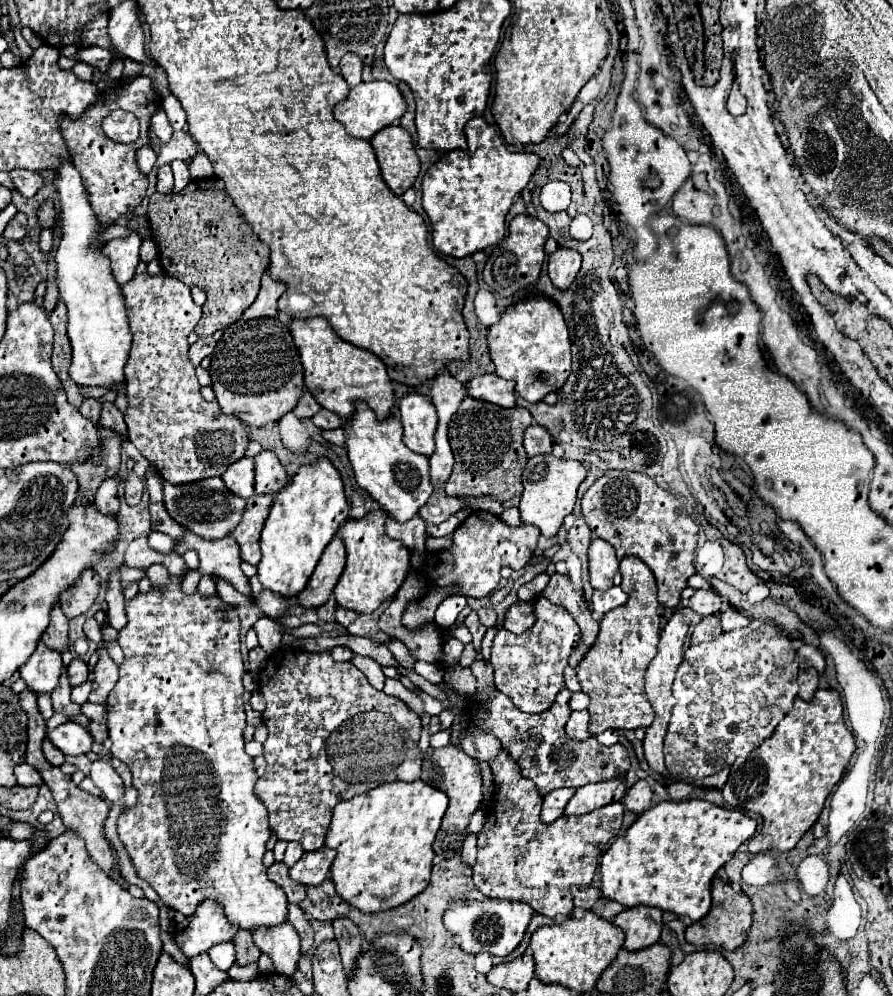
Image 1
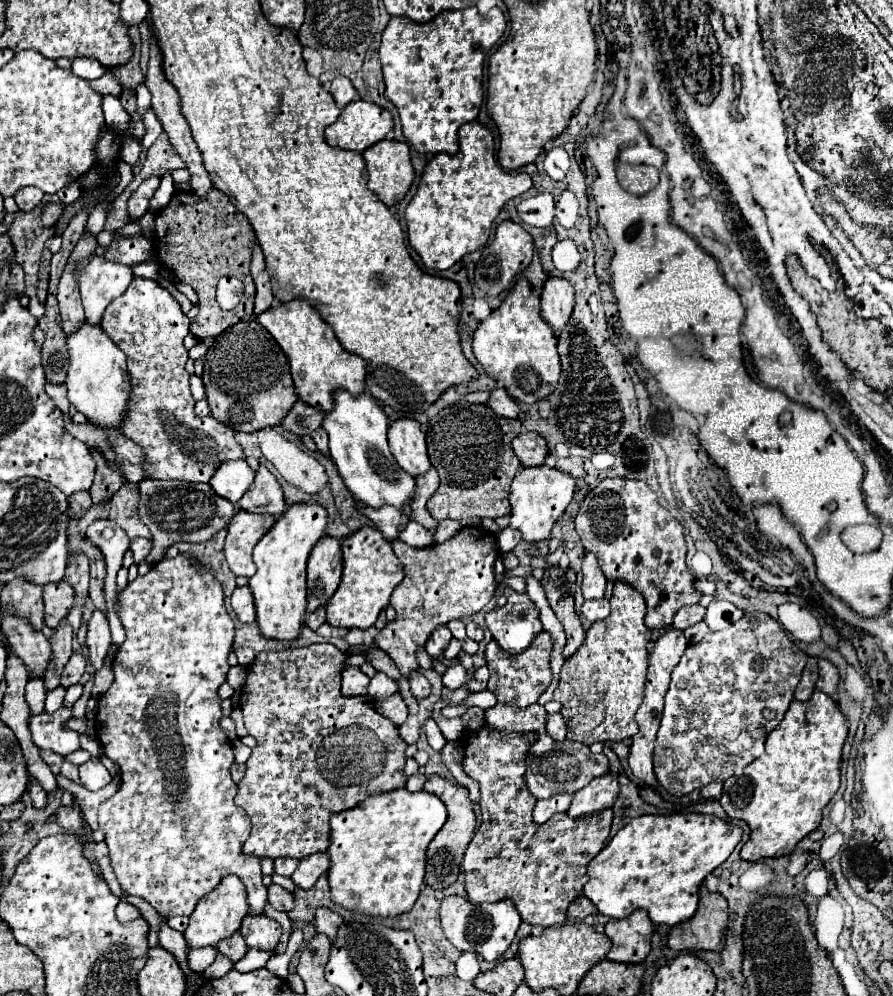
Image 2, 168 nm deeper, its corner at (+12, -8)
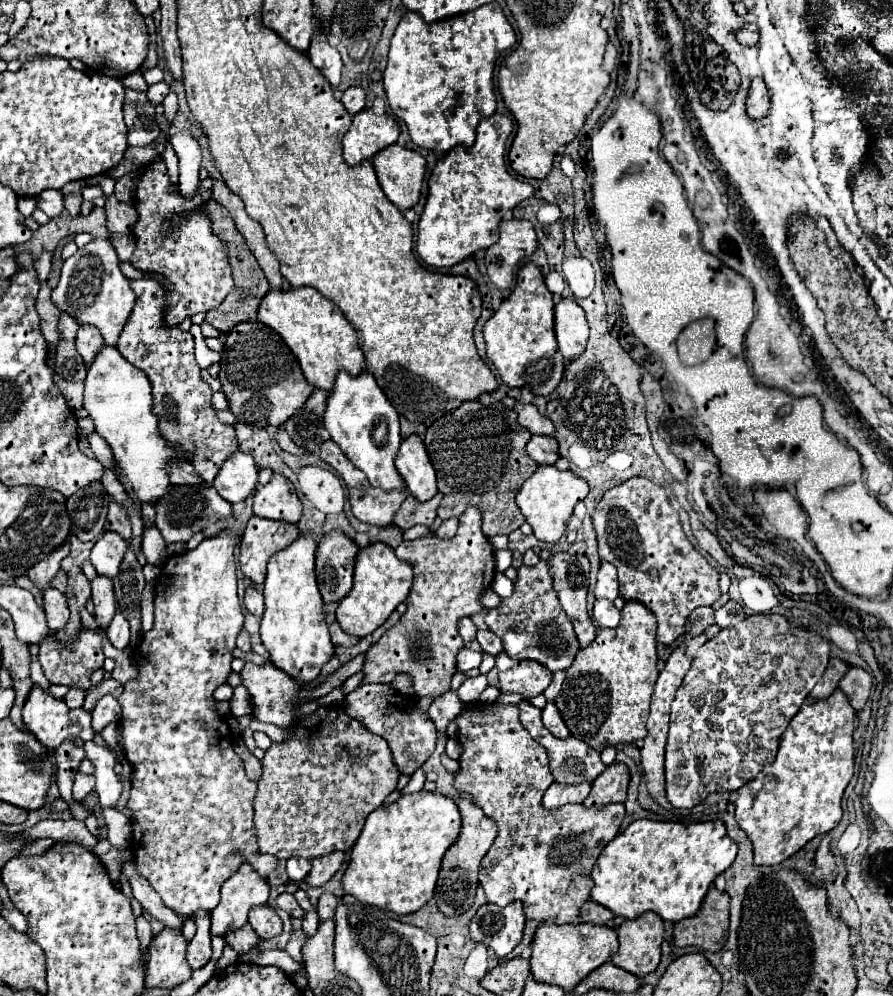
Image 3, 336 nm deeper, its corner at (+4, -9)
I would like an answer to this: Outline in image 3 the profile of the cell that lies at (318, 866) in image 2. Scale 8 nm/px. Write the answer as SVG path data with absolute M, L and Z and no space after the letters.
M336 851L336 853L328 853L324 857L316 857L312 859L312 869L306 877L306 883L312 885L312 887L318 887L318 885L324 885L326 881L330 881L330 877L342 867L346 855L342 851Z

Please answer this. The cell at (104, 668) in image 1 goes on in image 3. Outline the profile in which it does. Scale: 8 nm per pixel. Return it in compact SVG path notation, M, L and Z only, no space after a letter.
M98 575L92 581L92 601L94 601L94 617L100 625L100 629L108 629L112 617L114 617L114 609L116 609L116 599L114 599L114 589L112 589L112 579Z

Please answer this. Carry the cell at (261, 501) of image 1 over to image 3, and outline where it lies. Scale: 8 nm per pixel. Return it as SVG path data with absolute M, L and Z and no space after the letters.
M250 517L240 541L240 571L256 585L262 585L270 555L286 549L296 535L300 535L300 531L294 523Z

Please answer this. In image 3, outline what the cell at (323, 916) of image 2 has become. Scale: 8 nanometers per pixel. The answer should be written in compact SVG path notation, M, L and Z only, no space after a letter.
M324 893L316 905L316 913L320 917L320 921L324 919L334 919L334 911L336 911L336 905L338 905L338 899L330 893Z

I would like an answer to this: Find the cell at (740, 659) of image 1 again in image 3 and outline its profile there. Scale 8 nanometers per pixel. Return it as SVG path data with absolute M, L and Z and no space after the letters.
M754 615L752 619L744 619L740 625L736 627L726 627L720 629L720 633L716 637L712 637L710 641L706 641L694 661L690 671L686 673L674 701L672 701L672 711L670 711L670 733L668 733L668 743L666 743L666 793L668 793L668 801L674 807L684 807L690 809L694 805L698 805L700 801L706 799L708 793L714 791L736 791L738 787L742 787L744 783L748 783L750 779L758 777L758 773L762 771L762 767L766 763L772 763L778 751L778 741L782 737L782 733L786 731L790 719L798 713L802 701L808 697L808 693L812 691L812 687L816 685L816 681L822 677L826 665L828 665L828 653L830 653L830 641L826 641L824 637L816 635L814 631L808 631L804 627L792 625L788 619L784 619L782 615Z

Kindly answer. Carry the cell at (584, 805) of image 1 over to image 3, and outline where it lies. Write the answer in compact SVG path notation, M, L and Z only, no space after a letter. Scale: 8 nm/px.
M612 763L604 769L604 773L592 783L590 795L584 799L586 807L600 807L608 803L624 803L628 789L630 773L622 763Z

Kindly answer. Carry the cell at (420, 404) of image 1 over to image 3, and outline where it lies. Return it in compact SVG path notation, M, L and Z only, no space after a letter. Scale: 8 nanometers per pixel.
M412 433L402 441L400 451L396 455L396 469L406 481L408 491L418 501L428 501L436 495L436 471L430 463L420 435Z

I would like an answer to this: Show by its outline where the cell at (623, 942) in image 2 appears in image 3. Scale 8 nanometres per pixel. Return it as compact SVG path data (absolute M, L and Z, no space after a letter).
M642 913L636 919L624 921L618 927L620 949L610 957L616 967L622 967L636 977L646 977L660 963L660 945L664 939L664 923L656 913Z

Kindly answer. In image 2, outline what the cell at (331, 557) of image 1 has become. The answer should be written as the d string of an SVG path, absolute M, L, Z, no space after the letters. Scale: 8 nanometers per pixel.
M324 536L308 558L308 612L324 606L342 578L342 544Z

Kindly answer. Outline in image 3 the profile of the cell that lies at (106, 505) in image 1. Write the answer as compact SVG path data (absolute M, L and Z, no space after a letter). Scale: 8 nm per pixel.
M102 533L90 551L90 561L98 574L114 579L120 573L127 547L127 543L118 533Z

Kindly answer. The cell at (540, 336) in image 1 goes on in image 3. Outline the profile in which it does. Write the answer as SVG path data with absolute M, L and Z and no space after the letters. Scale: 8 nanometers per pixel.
M528 263L518 271L512 295L502 301L498 311L484 325L486 355L494 363L500 379L506 385L510 387L526 385L526 389L542 397L548 397L558 387L566 361L556 345L552 319L554 319L552 293L546 289L540 269Z

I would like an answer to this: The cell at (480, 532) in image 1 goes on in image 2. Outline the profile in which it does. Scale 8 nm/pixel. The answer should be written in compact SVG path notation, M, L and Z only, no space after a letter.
M480 526L462 528L456 536L442 544L432 544L426 548L412 548L402 540L394 540L392 548L404 566L404 580L392 592L390 606L396 610L396 620L388 622L384 630L378 632L374 644L384 650L404 678L420 670L416 652L426 646L430 634L448 624L450 620L464 618L468 614L480 612L496 592L494 562L498 558L496 536L484 532Z

